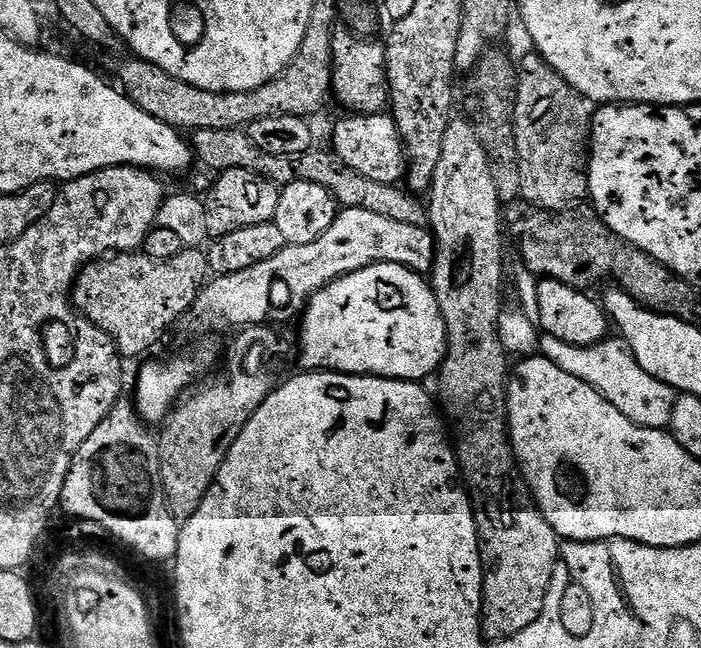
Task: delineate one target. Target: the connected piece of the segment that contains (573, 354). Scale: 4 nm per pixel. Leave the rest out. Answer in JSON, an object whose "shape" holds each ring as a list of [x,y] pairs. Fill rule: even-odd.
{"shape":[[[544,334],[540,337],[538,352],[562,370],[566,370],[566,374],[574,374],[574,378],[598,389],[619,412],[626,414],[626,418],[630,418],[643,428],[664,430],[671,425],[677,393],[669,384],[662,383],[657,376],[646,374],[646,370],[638,366],[634,354],[628,349],[627,340],[609,338],[601,344],[583,348],[570,342],[562,342],[562,338]]]}

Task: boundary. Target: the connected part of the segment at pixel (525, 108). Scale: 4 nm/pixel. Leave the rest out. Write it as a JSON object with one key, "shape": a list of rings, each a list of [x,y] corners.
{"shape":[[[531,55],[518,64],[520,87],[516,97],[516,136],[521,172],[519,195],[536,204],[532,206],[537,209],[563,212],[589,199],[588,161],[594,105],[582,93],[574,90],[574,86],[566,83],[539,55]]]}

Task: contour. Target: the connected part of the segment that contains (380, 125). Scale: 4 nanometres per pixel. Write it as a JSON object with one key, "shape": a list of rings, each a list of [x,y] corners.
{"shape":[[[348,114],[345,120],[340,120],[332,128],[331,151],[336,153],[350,170],[358,170],[358,174],[366,174],[374,182],[386,182],[399,185],[404,172],[409,171],[410,156],[406,151],[404,140],[396,120],[391,114],[377,114],[374,116]]]}

